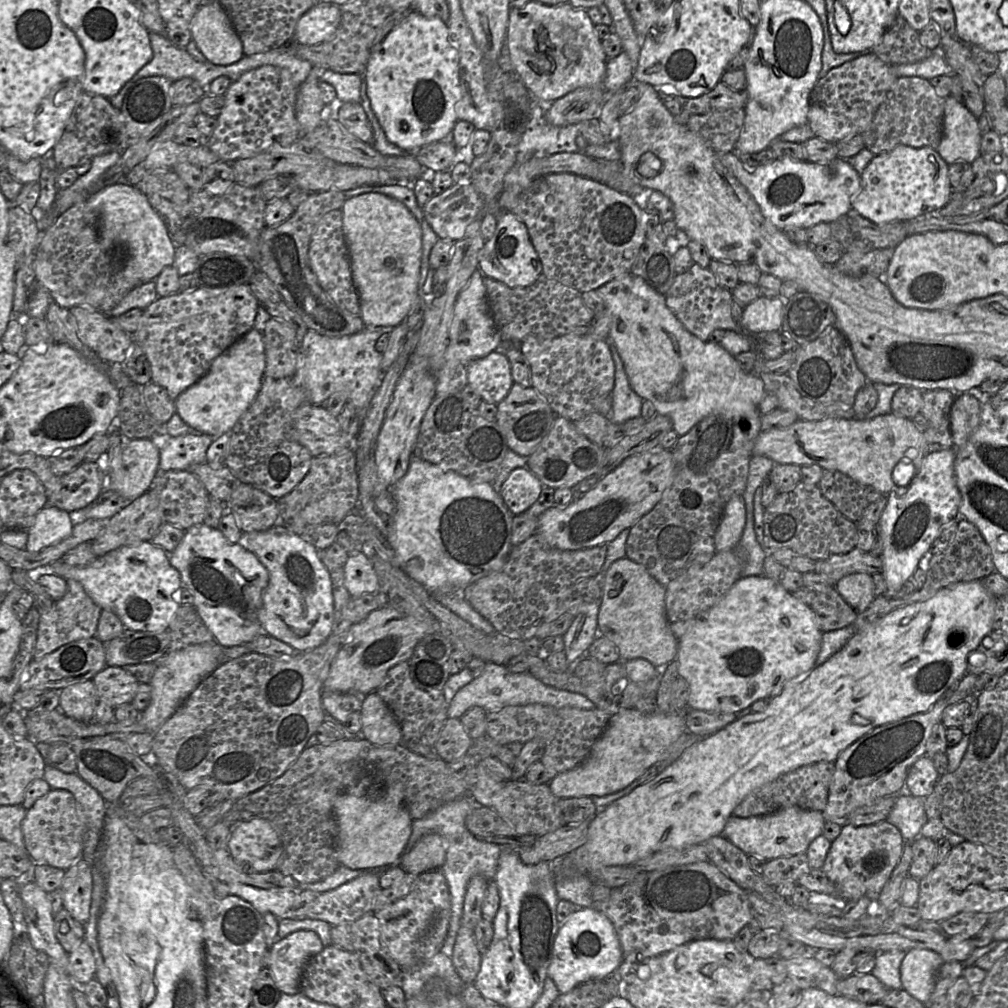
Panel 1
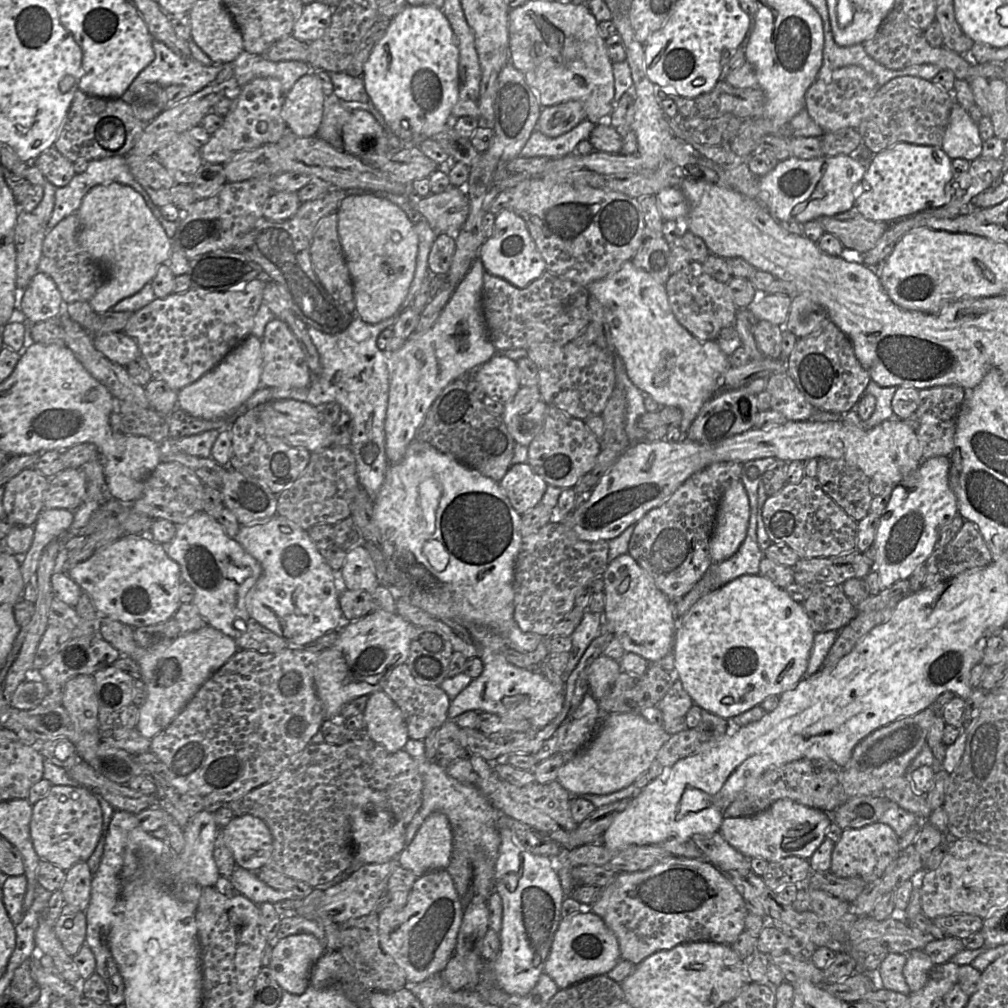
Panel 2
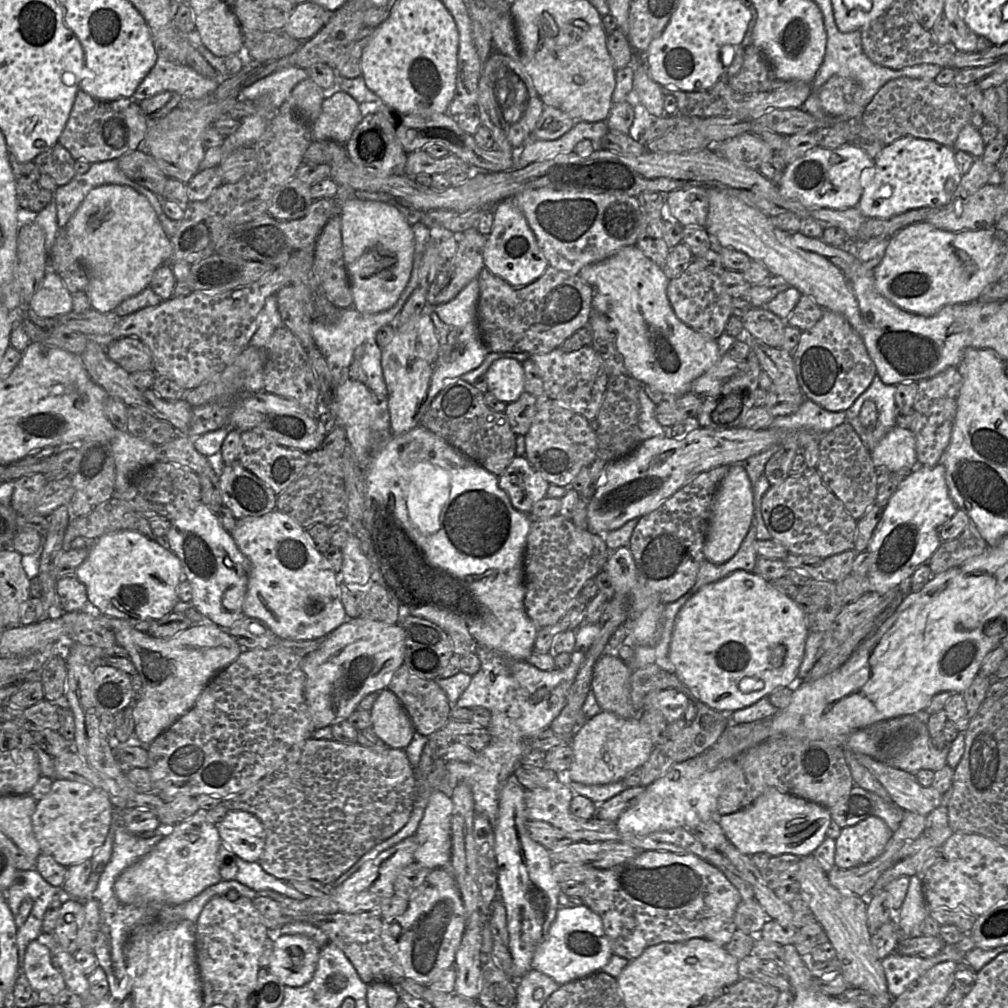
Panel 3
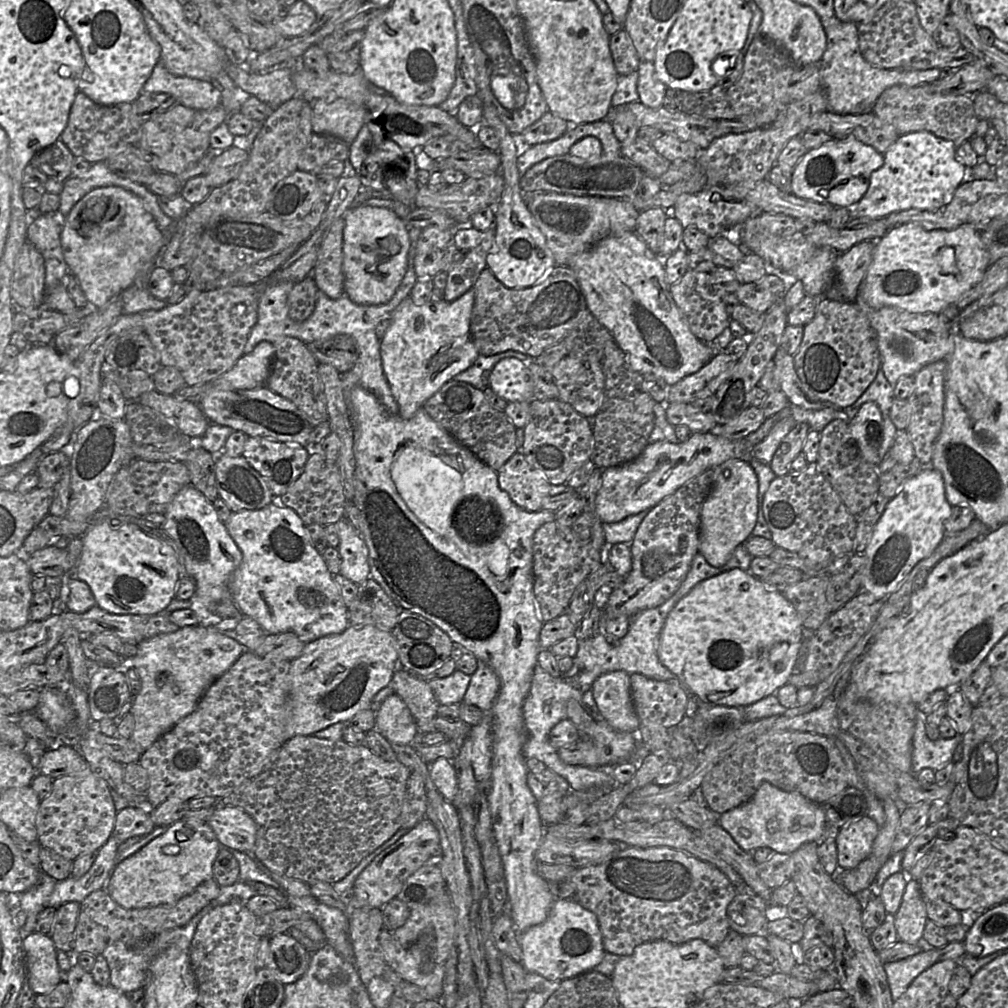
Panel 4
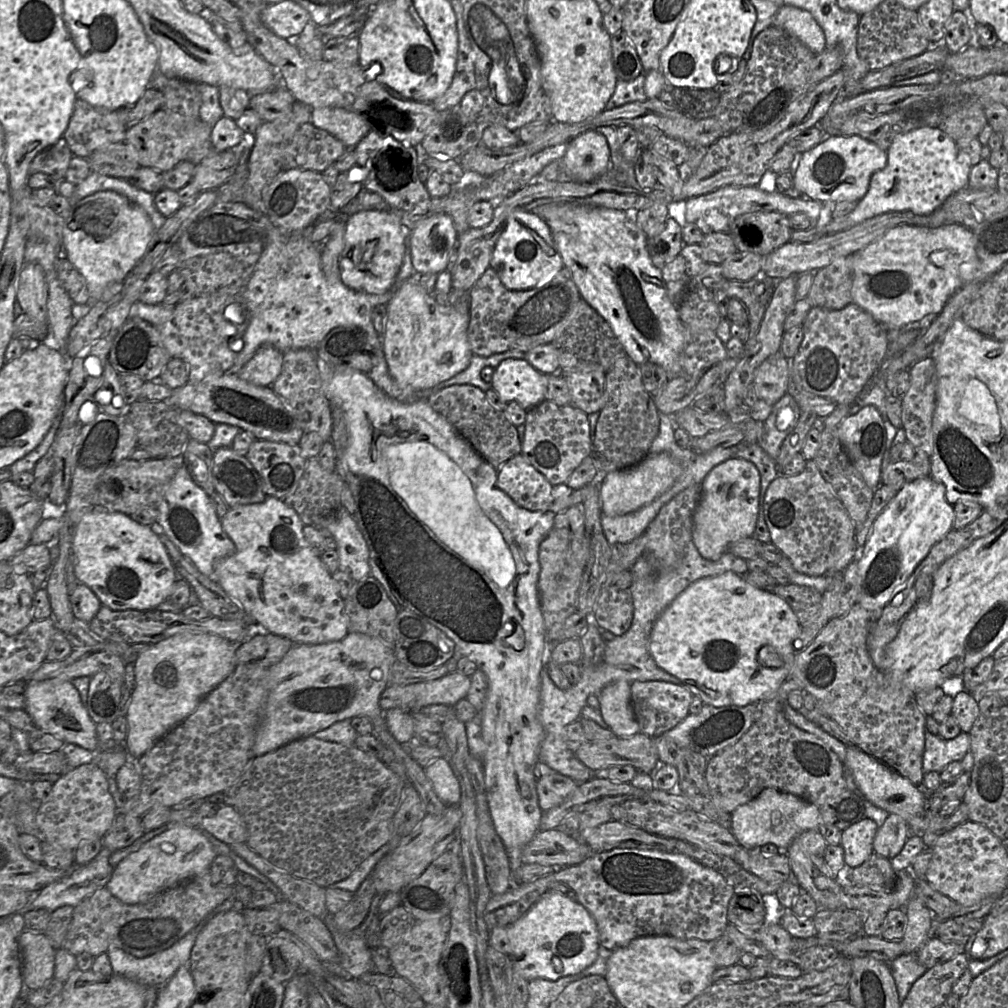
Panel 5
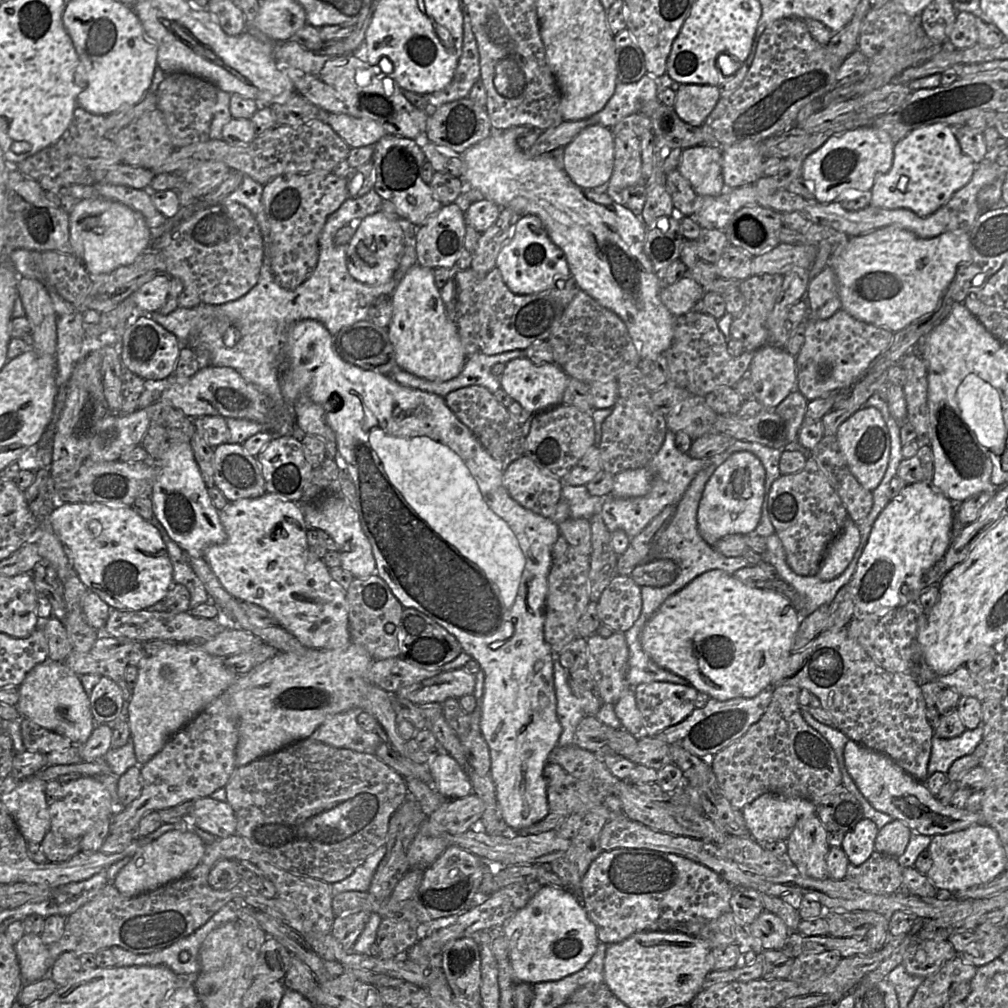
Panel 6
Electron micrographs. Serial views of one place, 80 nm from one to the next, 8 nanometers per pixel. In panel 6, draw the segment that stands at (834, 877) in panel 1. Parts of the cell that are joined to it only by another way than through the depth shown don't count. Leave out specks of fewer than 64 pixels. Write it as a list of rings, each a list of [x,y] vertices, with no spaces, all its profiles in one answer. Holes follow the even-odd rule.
[[[862,818],[852,829],[844,834],[841,849],[854,866],[864,863],[874,852],[874,844],[879,829],[874,821]]]

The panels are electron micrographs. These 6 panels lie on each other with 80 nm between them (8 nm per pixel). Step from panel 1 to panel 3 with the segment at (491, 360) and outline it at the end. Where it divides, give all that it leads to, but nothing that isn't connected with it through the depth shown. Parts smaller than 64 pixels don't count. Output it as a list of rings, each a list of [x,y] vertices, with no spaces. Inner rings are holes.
[[[501,358],[494,361],[484,376],[488,391],[506,404],[517,401],[525,391],[524,369],[516,359]]]

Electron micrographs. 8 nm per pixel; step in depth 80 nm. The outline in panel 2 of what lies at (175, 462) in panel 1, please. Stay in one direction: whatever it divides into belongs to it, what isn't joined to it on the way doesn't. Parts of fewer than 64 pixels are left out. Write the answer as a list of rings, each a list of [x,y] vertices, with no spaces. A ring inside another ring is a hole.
[[[209,430],[177,439],[168,437],[159,445],[161,445],[164,455],[182,452],[201,458],[211,458],[211,449],[219,434],[218,430]]]

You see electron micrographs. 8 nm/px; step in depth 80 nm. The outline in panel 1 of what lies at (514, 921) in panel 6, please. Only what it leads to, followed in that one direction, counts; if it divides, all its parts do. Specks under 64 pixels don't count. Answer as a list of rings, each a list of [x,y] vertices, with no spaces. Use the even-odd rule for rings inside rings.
[[[579,908],[558,928],[552,945],[552,955],[547,968],[547,976],[554,981],[560,993],[566,993],[589,979],[601,979],[608,974],[612,974],[618,968],[622,959],[623,952],[611,921],[593,908]]]

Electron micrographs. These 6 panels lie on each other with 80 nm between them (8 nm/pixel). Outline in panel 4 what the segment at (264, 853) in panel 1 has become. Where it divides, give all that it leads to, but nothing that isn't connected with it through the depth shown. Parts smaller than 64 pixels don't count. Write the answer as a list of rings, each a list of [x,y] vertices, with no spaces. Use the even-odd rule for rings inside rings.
[[[220,805],[208,824],[216,834],[221,846],[253,854],[257,825],[242,808]]]

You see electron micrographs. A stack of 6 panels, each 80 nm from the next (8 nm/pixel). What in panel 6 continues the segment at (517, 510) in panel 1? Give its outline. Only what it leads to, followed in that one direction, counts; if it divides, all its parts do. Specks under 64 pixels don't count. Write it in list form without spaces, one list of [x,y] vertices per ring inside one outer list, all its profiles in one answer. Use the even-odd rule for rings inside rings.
[[[523,455],[503,471],[503,485],[525,509],[551,518],[562,498],[563,480],[551,476]]]

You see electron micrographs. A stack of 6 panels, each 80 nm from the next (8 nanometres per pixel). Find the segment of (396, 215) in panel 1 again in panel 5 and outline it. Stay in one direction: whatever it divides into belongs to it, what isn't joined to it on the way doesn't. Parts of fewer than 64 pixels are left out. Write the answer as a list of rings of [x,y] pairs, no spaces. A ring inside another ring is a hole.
[[[361,211],[346,221],[344,248],[339,269],[343,284],[368,294],[384,294],[394,284],[405,254],[405,235],[409,234],[391,214],[381,211]]]

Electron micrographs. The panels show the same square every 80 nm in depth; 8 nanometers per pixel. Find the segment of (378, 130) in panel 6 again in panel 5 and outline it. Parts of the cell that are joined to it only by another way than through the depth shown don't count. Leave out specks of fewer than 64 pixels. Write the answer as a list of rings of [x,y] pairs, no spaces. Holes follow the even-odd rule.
[[[339,107],[311,108],[310,122],[340,140],[348,149],[354,149],[372,129],[362,116]]]

